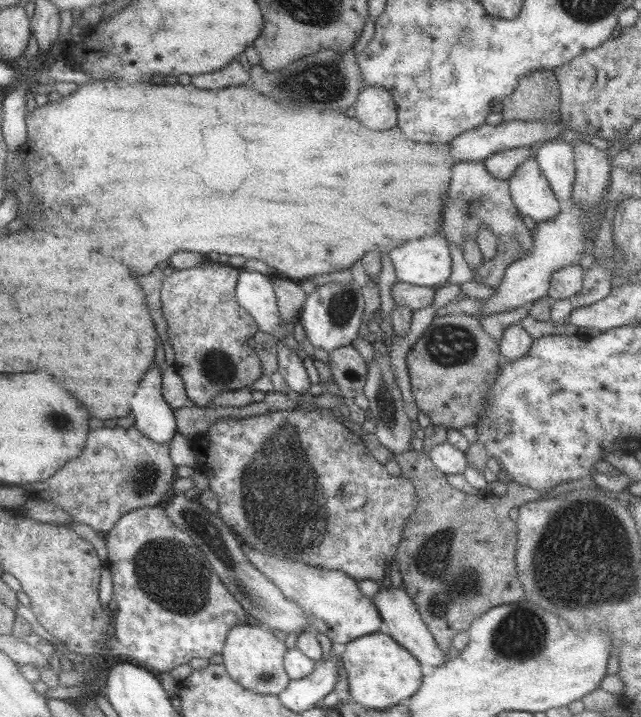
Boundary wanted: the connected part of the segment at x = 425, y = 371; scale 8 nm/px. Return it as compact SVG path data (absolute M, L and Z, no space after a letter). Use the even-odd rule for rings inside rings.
M451 311L448 315L435 315L431 324L423 330L423 334L417 338L417 342L411 346L411 350L405 356L409 385L417 409L427 415L433 426L439 425L458 430L463 426L475 425L477 416L485 412L485 392L489 392L489 386L495 380L501 361L498 341L493 340L482 329L477 317Z

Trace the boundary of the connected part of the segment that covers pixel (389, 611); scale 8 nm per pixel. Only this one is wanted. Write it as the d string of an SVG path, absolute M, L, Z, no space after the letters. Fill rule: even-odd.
M380 586L380 590L371 598L373 605L379 612L379 617L387 626L387 635L393 638L406 652L412 654L421 666L439 666L445 662L445 655L437 647L433 636L425 627L425 623L420 618L415 604L402 588L387 588Z

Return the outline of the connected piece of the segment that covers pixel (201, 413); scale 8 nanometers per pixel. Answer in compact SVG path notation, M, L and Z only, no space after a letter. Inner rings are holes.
M188 403L181 408L173 409L173 416L177 433L192 439L207 432L215 420L223 418L223 407L201 407Z

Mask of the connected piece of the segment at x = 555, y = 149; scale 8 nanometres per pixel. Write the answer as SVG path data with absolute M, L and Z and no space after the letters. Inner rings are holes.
M545 141L536 150L534 160L547 179L559 204L570 202L574 183L574 155L571 143Z

